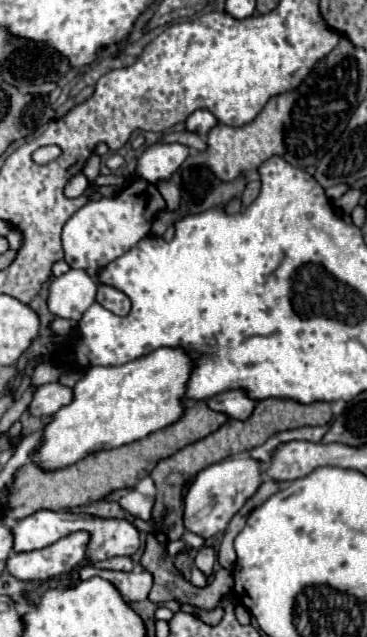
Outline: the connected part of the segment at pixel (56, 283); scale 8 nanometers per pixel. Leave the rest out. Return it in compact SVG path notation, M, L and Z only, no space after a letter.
M69 270L49 284L47 308L53 316L79 320L83 312L95 302L97 282L87 270Z

